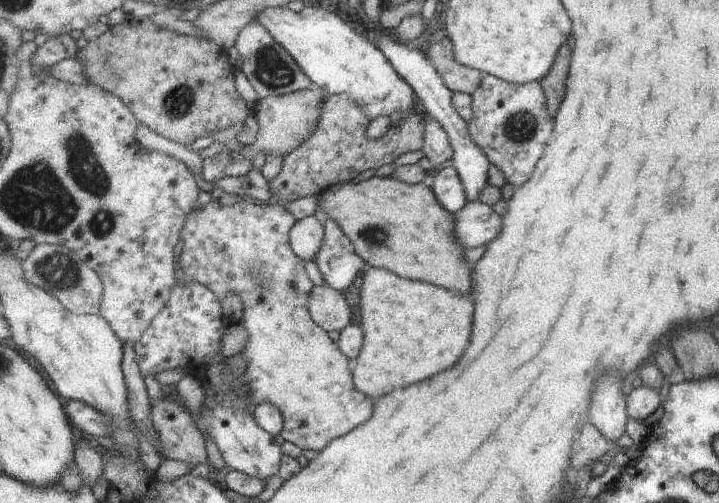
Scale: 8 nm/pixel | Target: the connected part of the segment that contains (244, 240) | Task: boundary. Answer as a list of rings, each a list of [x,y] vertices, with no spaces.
[[[246,197],[232,205],[211,200],[187,216],[179,238],[177,261],[185,278],[207,286],[219,298],[229,293],[241,298],[243,319],[239,322],[249,332],[249,344],[238,359],[245,361],[243,377],[250,390],[251,406],[254,408],[263,402],[278,406],[284,418],[282,438],[297,444],[301,450],[320,453],[329,446],[331,438],[349,434],[373,416],[373,398],[355,388],[349,358],[311,316],[309,296],[316,285],[307,274],[305,262],[290,245],[291,230],[296,223],[297,218],[281,203],[266,205]]]

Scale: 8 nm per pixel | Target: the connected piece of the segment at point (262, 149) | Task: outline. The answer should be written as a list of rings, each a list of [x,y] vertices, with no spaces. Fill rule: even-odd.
[[[307,88],[297,92],[281,96],[271,96],[258,99],[256,111],[252,111],[259,120],[260,128],[254,142],[247,145],[243,152],[231,151],[231,160],[243,158],[243,160],[253,160],[259,154],[275,154],[275,156],[285,157],[300,146],[317,130],[319,118],[321,118],[321,108],[323,102],[327,100],[325,91],[317,88]]]

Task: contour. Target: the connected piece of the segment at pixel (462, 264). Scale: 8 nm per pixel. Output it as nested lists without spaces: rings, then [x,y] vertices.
[[[392,174],[390,176],[373,176],[370,179],[363,180],[358,183],[351,182],[339,182],[339,184],[335,184],[335,186],[331,186],[331,188],[327,188],[327,190],[323,190],[321,194],[319,194],[319,204],[317,204],[316,215],[322,220],[335,220],[337,222],[337,226],[341,226],[341,230],[345,232],[347,238],[353,243],[357,254],[369,264],[369,266],[373,266],[372,268],[385,268],[385,270],[391,270],[393,274],[399,274],[401,278],[407,278],[407,280],[419,280],[419,282],[429,282],[429,284],[435,284],[435,286],[441,286],[441,288],[447,288],[447,290],[455,290],[457,294],[461,294],[461,296],[467,296],[467,294],[471,294],[473,292],[473,266],[474,263],[469,262],[467,258],[465,258],[465,250],[459,242],[457,242],[457,238],[455,238],[455,215],[450,210],[445,210],[439,202],[437,202],[437,198],[435,198],[434,190],[432,189],[430,183],[423,184],[407,184],[407,182],[401,182],[401,180],[397,180],[395,176]]]

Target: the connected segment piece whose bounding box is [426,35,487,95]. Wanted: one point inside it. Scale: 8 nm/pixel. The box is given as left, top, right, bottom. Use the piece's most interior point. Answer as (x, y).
(459, 78)

